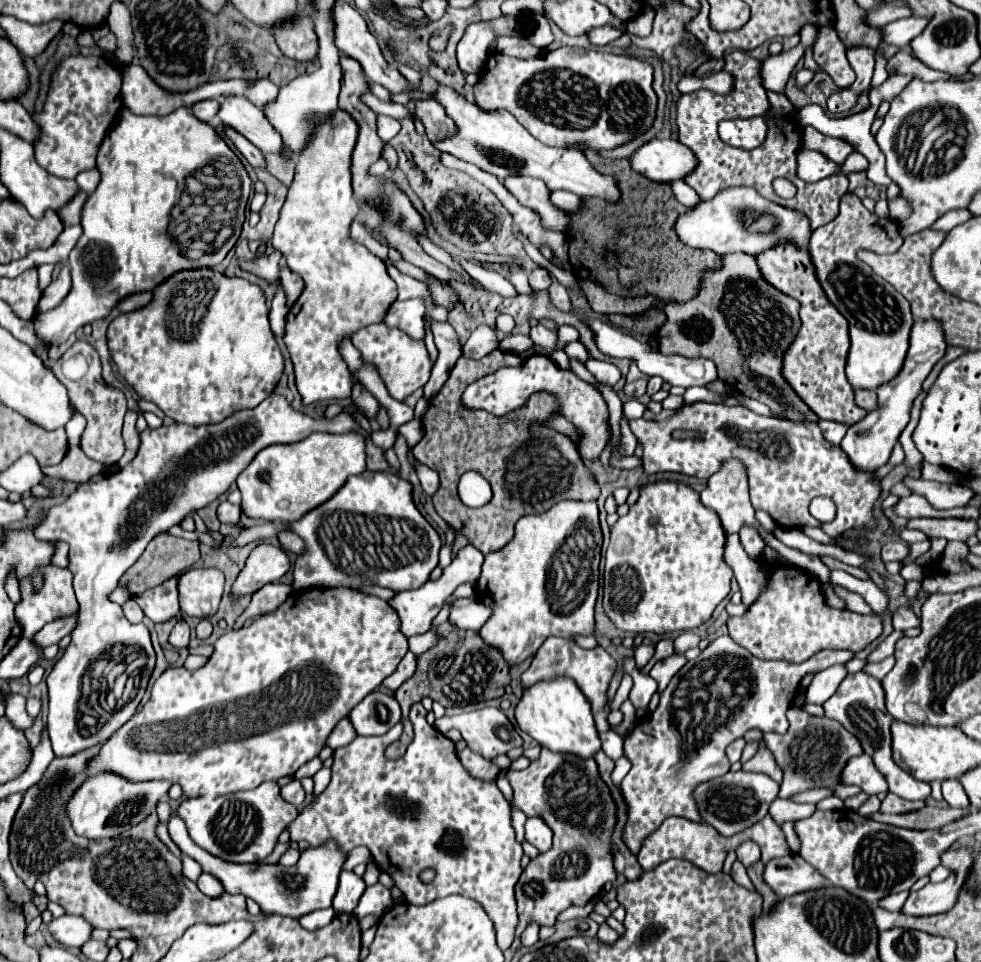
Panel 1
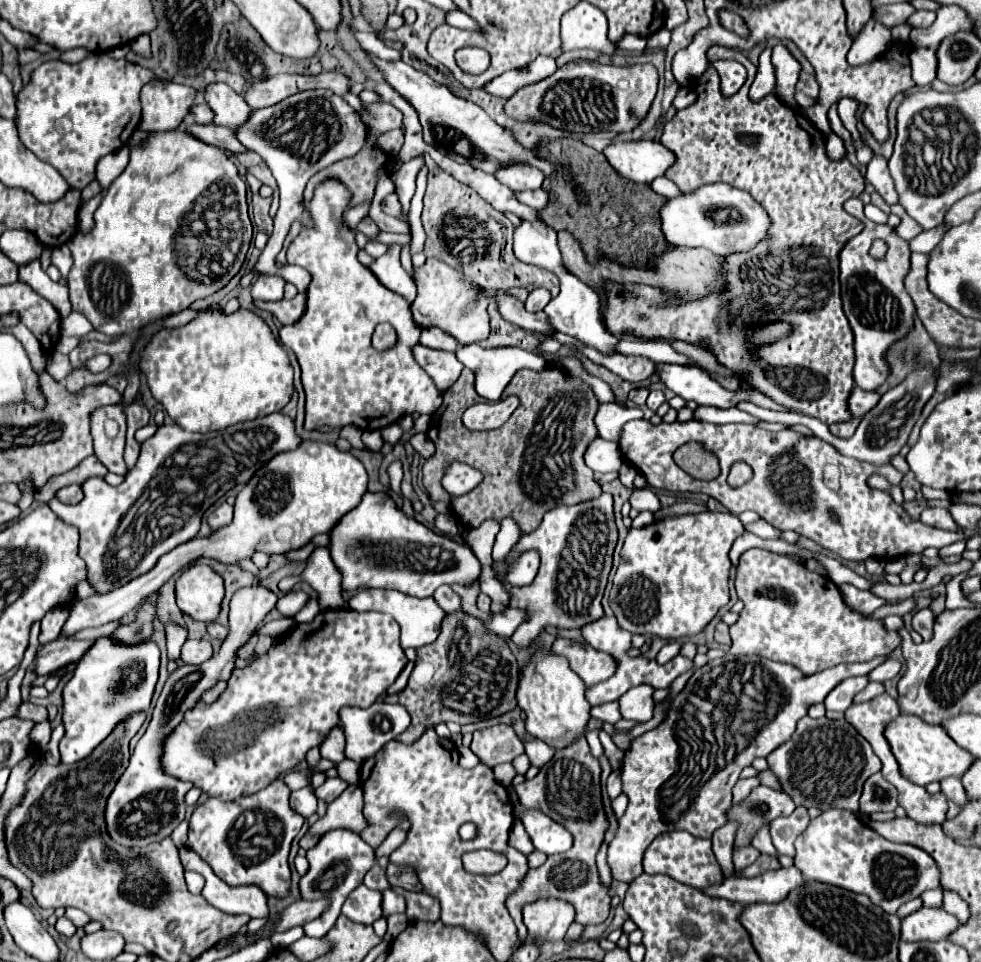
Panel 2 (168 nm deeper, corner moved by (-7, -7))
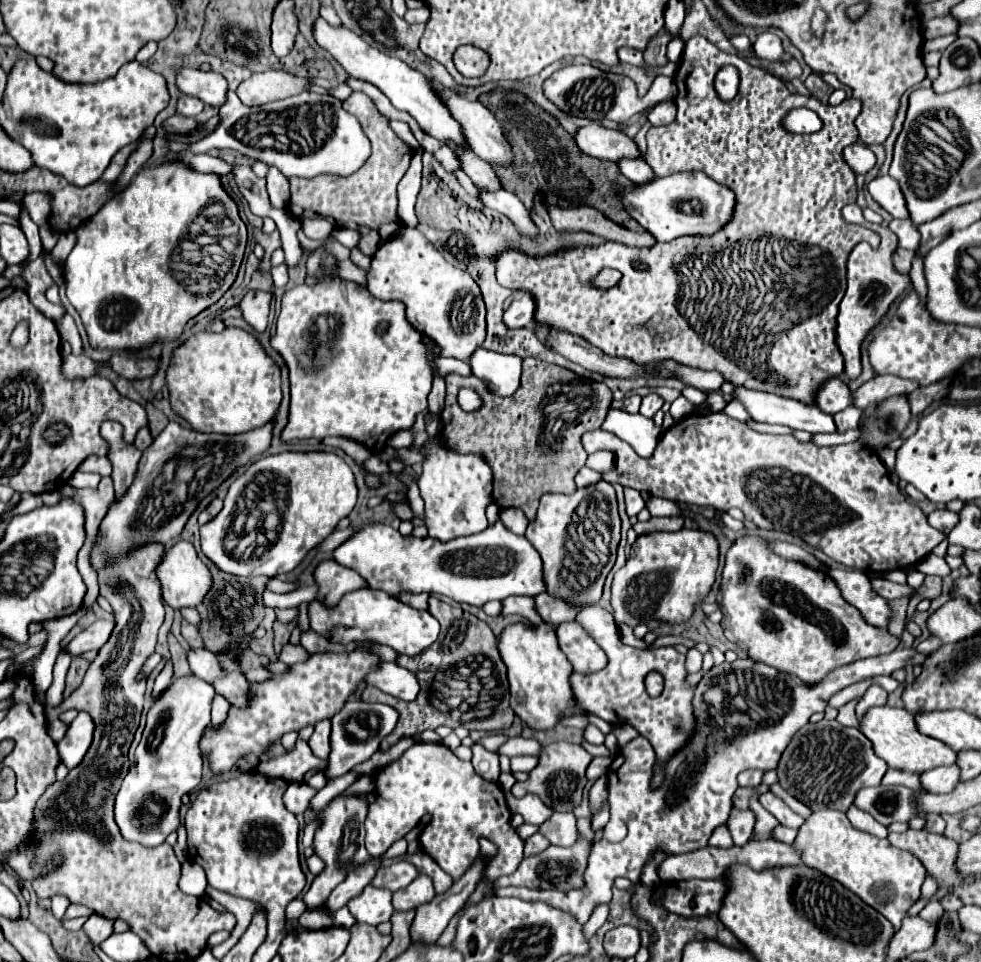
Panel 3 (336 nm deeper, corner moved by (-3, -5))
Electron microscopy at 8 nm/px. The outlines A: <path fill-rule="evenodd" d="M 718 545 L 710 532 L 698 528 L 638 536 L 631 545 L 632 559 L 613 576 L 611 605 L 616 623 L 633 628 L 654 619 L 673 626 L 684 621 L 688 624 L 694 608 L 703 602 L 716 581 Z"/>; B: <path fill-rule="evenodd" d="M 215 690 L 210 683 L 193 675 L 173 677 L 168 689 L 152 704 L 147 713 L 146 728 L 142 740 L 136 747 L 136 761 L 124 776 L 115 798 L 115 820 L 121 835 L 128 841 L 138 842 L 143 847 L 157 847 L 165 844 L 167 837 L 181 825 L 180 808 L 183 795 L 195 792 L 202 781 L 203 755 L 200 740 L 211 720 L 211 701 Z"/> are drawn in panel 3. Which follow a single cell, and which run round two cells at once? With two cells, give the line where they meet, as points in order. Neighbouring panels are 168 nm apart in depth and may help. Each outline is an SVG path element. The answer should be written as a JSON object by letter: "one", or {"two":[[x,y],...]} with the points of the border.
{"A":"one","B":"one"}

